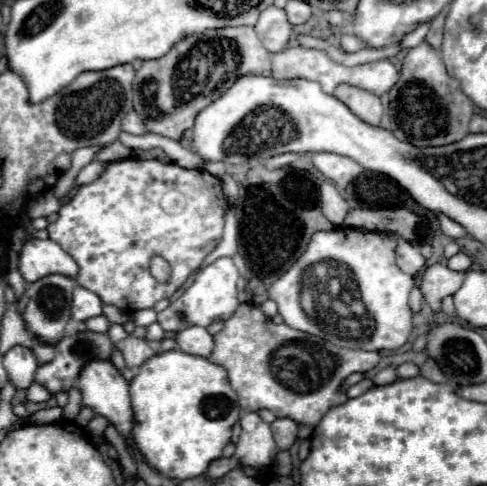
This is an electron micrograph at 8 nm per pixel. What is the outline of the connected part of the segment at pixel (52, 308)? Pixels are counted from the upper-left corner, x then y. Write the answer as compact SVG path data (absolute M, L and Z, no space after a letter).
M52 274L48 278L42 278L40 282L34 282L28 286L28 290L22 294L18 302L18 312L24 320L26 330L44 344L58 344L64 336L64 328L70 322L70 304L72 304L72 290L76 288L76 282L70 278L64 278L60 274Z

